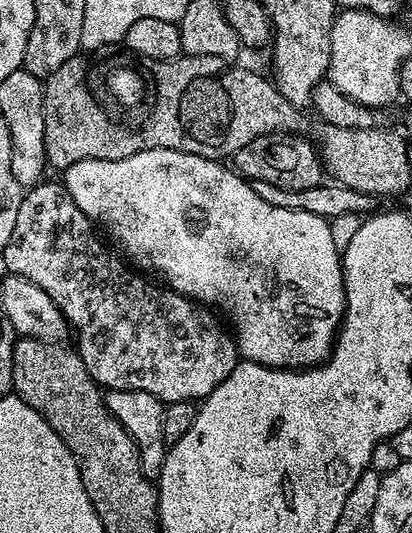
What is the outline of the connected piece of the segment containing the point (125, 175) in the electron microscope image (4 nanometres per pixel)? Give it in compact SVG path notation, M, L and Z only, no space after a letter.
M147 150L138 152L134 156L126 156L122 160L78 160L78 164L72 164L68 170L63 171L62 185L70 192L74 204L82 208L84 215L101 231L108 230L107 237L109 239L112 237L128 253L127 261L133 267L144 272L153 270L157 274L155 277L167 289L174 290L177 294L182 294L185 298L193 299L209 308L215 308L225 319L228 317L232 321L230 330L236 339L236 348L241 359L289 370L318 366L331 354L344 320L342 252L334 246L329 219L313 216L310 212L290 212L290 208L274 208L274 204L266 204L266 200L256 195L249 179L241 176L235 169L227 170L224 166L227 165L223 161L203 158L197 154L173 150Z

